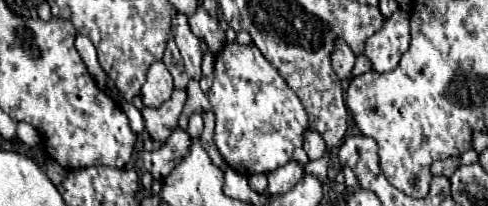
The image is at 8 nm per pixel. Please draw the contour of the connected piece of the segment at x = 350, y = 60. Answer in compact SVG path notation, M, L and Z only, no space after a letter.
M335 45L333 53L333 69L339 79L351 79L351 71L355 67L355 55L349 45Z

